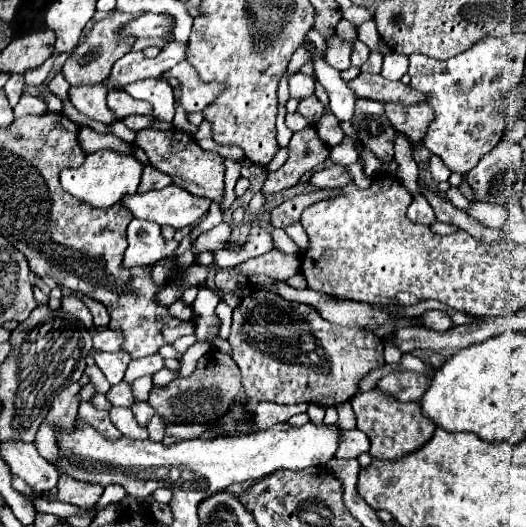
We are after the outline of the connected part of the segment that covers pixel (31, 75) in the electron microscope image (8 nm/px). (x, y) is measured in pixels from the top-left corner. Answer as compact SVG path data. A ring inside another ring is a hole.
M53 54L53 56L48 58L41 66L33 70L28 70L24 74L24 86L38 86L42 84L51 71L53 62L55 62L57 56L59 56L59 54Z

